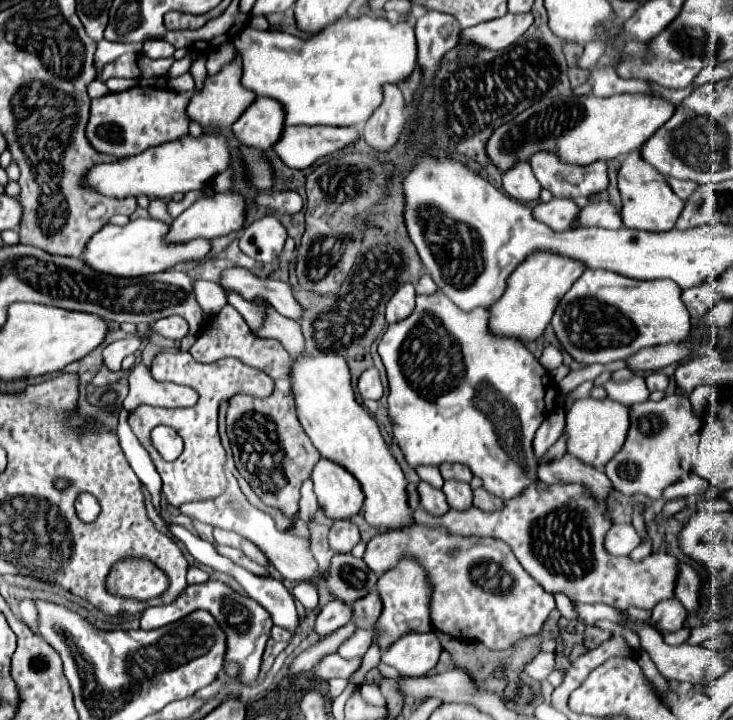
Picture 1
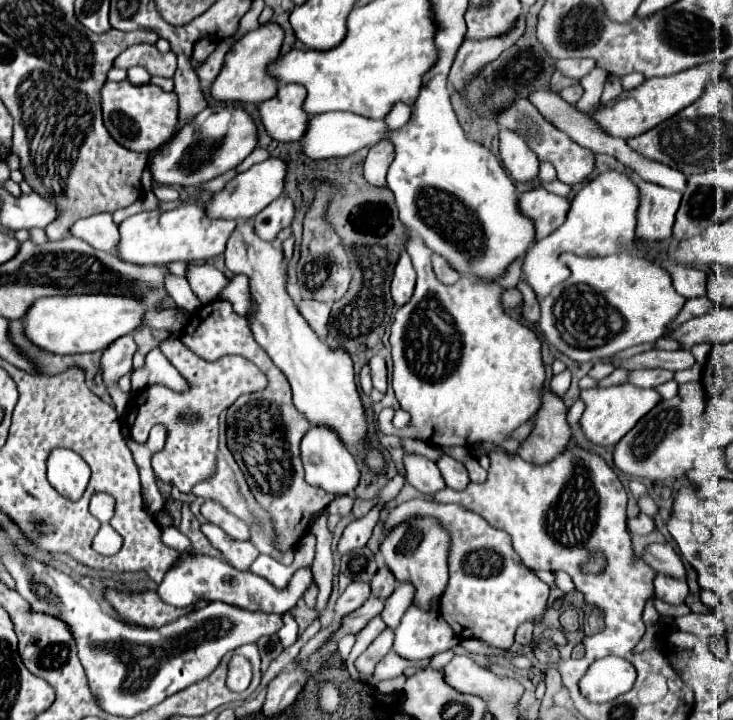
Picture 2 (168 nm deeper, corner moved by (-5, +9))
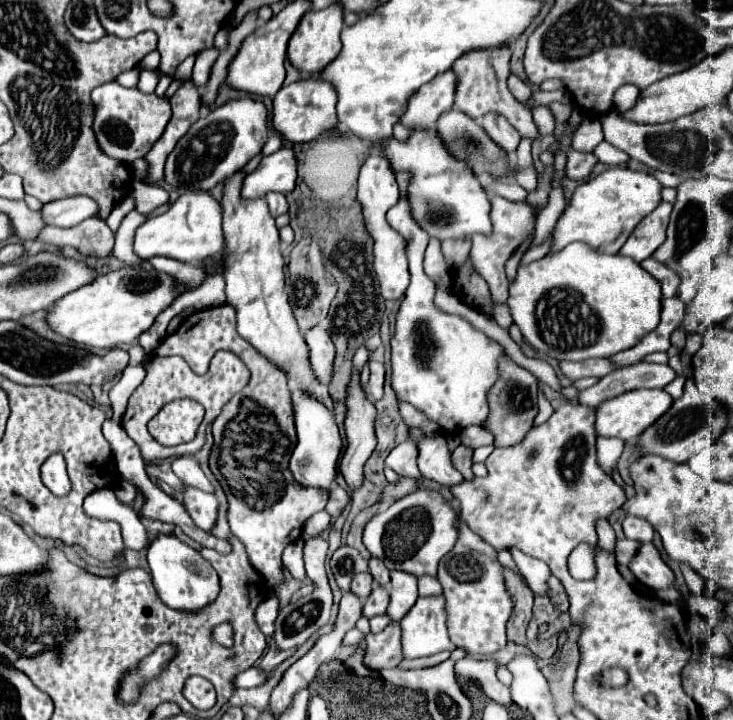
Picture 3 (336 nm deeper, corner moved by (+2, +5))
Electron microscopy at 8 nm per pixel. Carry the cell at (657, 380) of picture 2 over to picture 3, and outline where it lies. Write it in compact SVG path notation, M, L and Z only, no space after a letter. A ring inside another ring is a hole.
M637 362L633 366L625 366L615 370L613 374L601 378L595 386L583 390L579 394L579 404L595 408L603 400L615 398L621 392L637 390L637 388L665 388L675 378L675 372L669 364L649 364Z

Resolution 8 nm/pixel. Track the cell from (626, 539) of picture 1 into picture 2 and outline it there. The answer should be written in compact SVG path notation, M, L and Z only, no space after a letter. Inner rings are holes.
M640 512L636 518L628 520L628 528L632 534L650 534L654 530L654 520Z

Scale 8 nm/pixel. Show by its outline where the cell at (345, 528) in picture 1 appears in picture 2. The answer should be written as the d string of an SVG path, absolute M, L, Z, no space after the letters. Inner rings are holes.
M342 494L342 496L336 496L330 504L328 504L328 512L338 512L340 516L346 516L352 512L352 504L354 504L354 498L350 494Z

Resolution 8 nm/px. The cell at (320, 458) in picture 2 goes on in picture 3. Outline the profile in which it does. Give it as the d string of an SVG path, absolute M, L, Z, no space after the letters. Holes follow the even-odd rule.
M293 384L293 408L295 408L295 428L297 428L297 446L291 454L291 472L301 486L325 488L329 490L337 476L337 462L341 454L341 436L333 414L315 398L305 398Z

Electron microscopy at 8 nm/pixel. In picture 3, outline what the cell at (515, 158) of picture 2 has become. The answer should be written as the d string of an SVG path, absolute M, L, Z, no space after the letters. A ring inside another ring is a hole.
M487 114L481 124L485 126L487 136L499 146L503 148L503 152L507 156L513 156L517 152L517 146L521 142L521 136L517 134L517 130L513 130L513 126L509 126L509 122L505 122L505 118L497 116L497 114Z

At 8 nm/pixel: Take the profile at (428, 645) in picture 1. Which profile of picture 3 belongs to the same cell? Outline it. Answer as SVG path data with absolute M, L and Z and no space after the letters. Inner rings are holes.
M443 596L419 598L399 626L403 658L421 658L443 650L455 650L445 626Z

